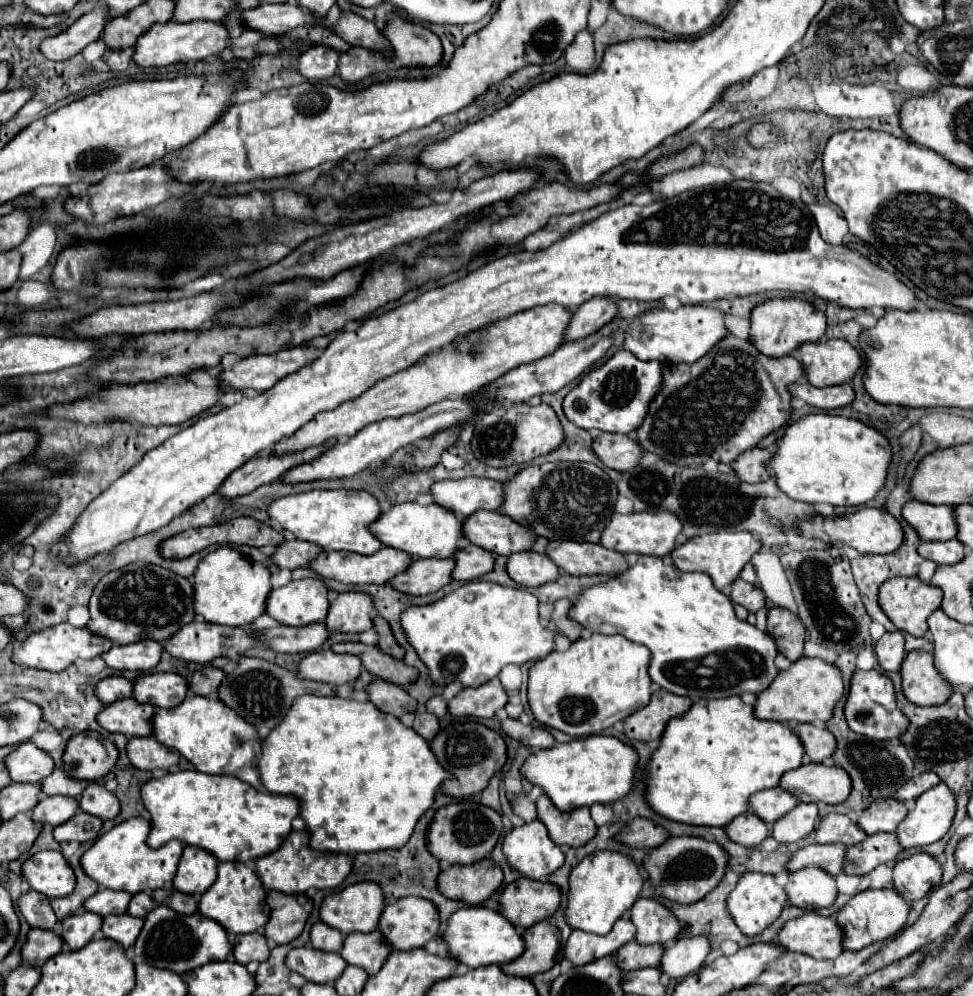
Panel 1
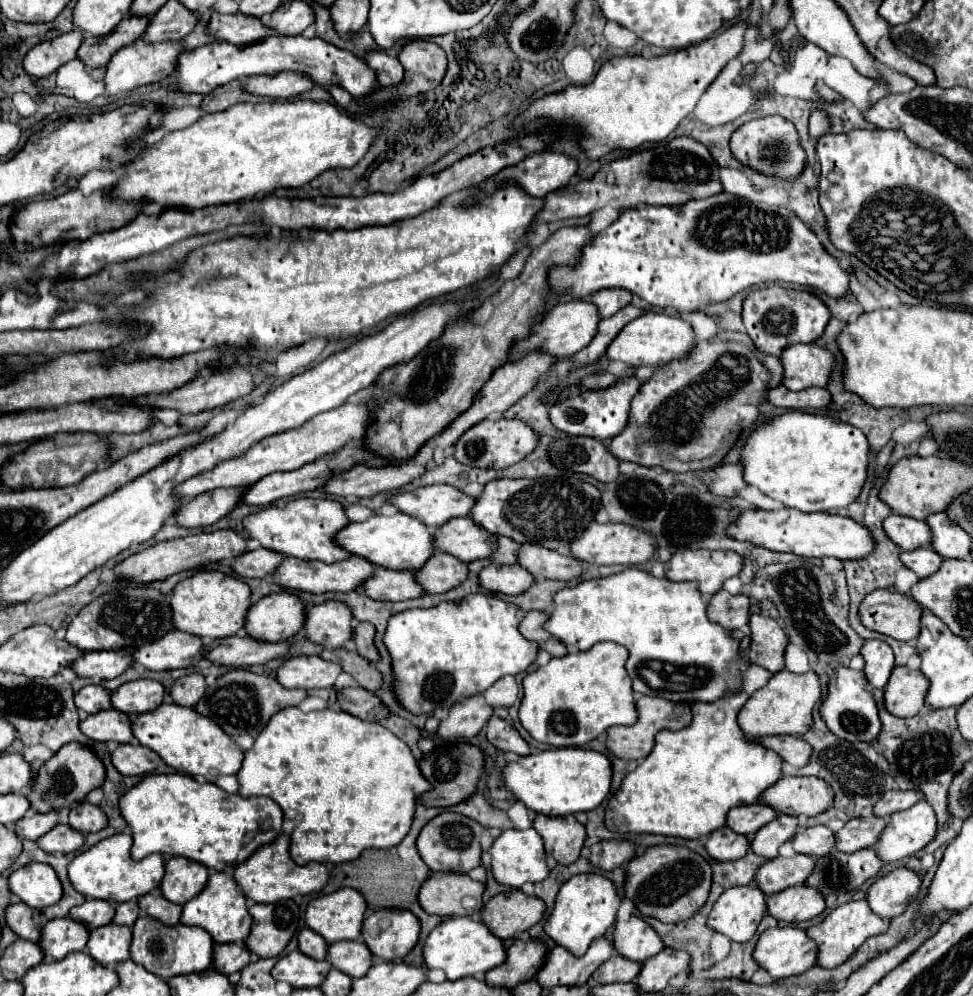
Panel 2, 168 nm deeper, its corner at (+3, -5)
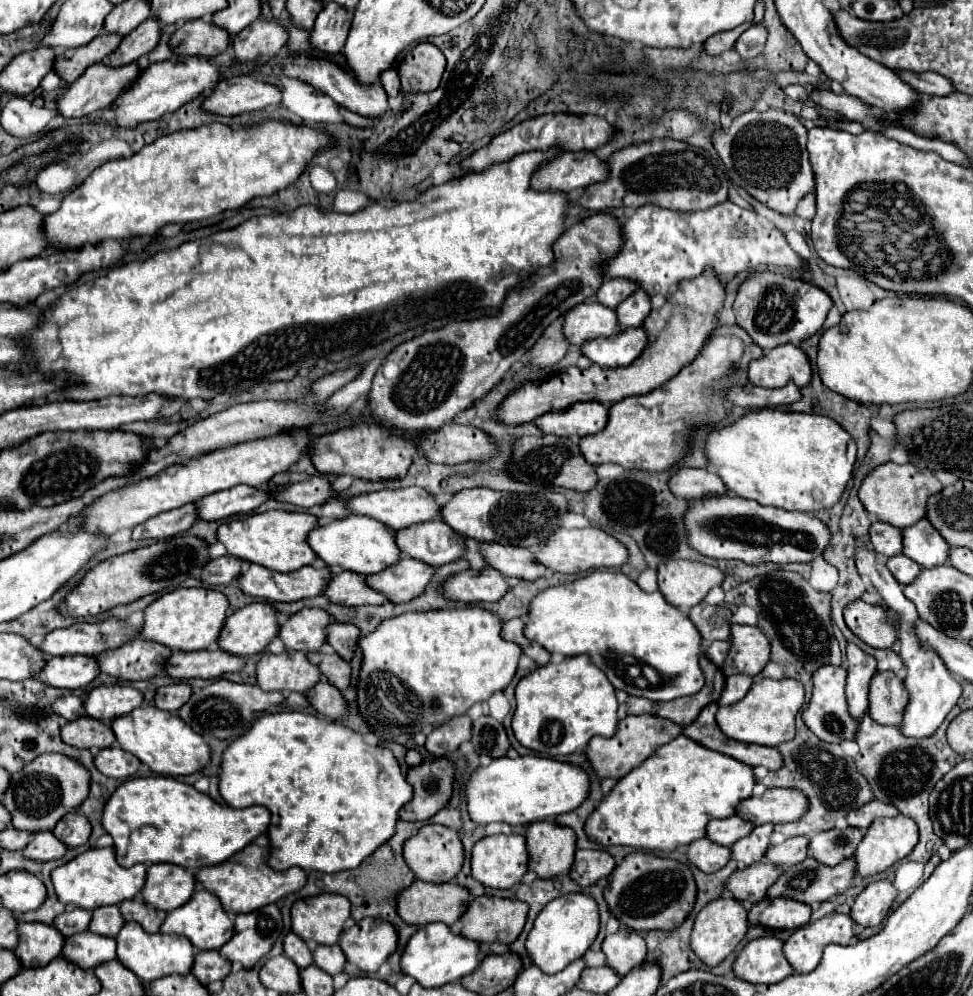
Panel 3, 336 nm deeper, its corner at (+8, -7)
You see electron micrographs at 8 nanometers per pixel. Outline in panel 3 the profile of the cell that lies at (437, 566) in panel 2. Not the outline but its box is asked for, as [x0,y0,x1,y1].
[367,556,433,604]

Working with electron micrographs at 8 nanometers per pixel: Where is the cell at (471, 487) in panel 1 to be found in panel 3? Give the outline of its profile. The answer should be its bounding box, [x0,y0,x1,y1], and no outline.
[347,486,441,530]

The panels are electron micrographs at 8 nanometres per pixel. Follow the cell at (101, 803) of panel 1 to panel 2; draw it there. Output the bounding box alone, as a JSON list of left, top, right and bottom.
[70,800,108,834]

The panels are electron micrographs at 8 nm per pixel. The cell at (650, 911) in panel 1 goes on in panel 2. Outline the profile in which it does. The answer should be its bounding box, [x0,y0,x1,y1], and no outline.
[614,914,664,962]

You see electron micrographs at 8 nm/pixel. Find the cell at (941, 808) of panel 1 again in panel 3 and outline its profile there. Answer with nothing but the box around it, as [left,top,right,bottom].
[853,814,919,880]

